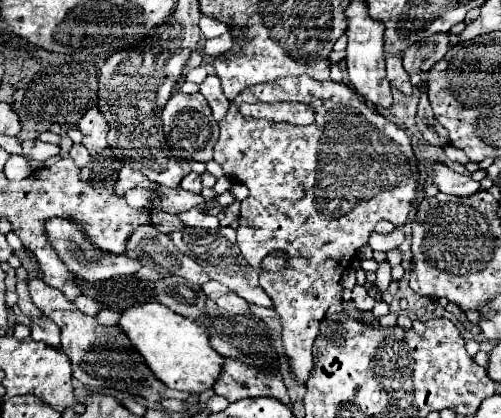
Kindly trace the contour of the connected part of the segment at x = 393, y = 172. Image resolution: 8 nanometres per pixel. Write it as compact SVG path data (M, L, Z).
M288 75L288 77L282 77L278 79L282 81L282 87L284 87L284 101L306 101L306 103L314 103L316 107L316 117L318 117L318 125L312 123L308 127L298 127L298 125L290 125L290 123L276 123L276 121L270 121L270 119L254 119L254 117L244 117L240 111L238 111L238 103L232 103L226 117L220 121L220 137L214 145L214 161L218 161L224 169L224 174L228 177L232 177L234 181L242 183L248 187L250 195L248 199L244 199L240 203L240 227L236 229L238 233L238 247L242 251L242 257L254 265L256 269L260 269L260 261L274 253L274 251L282 251L286 257L288 257L288 265L282 269L282 271L260 271L260 285L262 289L268 293L268 297L274 301L276 305L276 313L282 321L282 337L284 337L284 349L286 349L286 355L290 359L290 365L292 365L292 373L296 379L300 381L306 381L308 375L310 375L310 369L314 365L312 361L312 343L318 335L318 329L320 329L320 319L326 315L328 307L334 305L334 303L342 303L342 285L340 285L340 279L342 279L342 273L348 269L350 261L354 259L354 255L358 253L358 249L362 245L368 243L370 239L370 233L374 231L376 223L378 221L390 221L394 225L404 225L406 219L408 219L408 213L410 213L410 207L412 207L412 201L416 199L416 185L418 185L418 161L416 161L416 155L412 151L412 141L408 137L408 133L404 129L400 129L398 125L394 125L388 117L382 117L380 113L376 113L374 109L370 109L360 97L356 91L352 91L348 85L344 83L334 83L334 81L316 81L316 79L310 79L308 75Z

